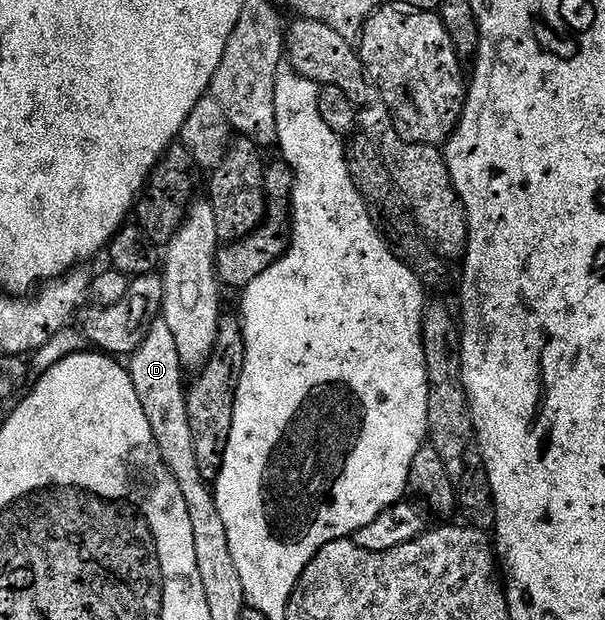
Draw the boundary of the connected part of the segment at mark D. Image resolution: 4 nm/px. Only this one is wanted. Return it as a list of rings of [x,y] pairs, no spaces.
[[[162,316],[154,317],[149,322],[141,346],[130,357],[127,367],[145,412],[152,419],[160,420],[159,424],[164,434],[161,444],[167,448],[165,452],[171,464],[189,462],[189,458],[195,457],[195,447],[194,436],[189,426],[185,382],[183,384],[185,365],[180,360],[177,343],[171,334],[170,327]]]

